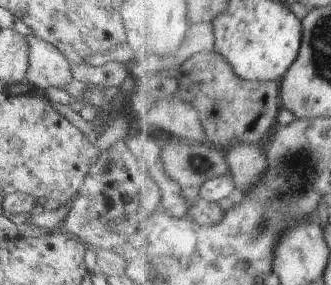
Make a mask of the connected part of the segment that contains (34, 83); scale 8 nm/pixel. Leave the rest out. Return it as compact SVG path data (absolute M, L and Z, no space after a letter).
M31 34L26 37L28 65L25 80L33 90L47 86L63 89L73 80L67 59L48 42Z

